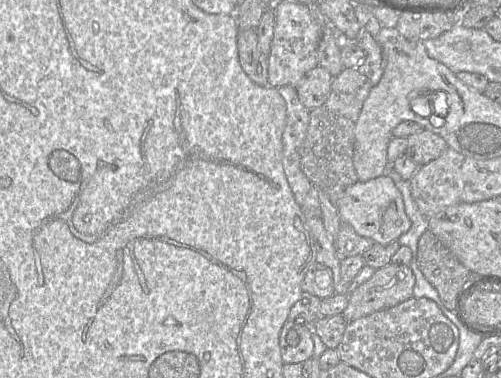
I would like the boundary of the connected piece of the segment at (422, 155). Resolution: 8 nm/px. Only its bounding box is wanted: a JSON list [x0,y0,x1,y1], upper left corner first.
[405,129,447,166]

